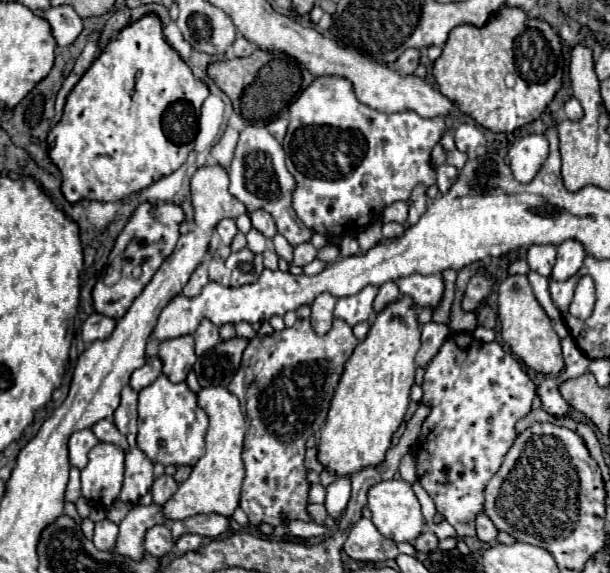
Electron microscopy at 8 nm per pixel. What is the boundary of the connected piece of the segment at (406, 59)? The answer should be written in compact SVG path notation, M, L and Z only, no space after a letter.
M406 50L392 66L394 66L396 72L400 72L400 76L408 76L408 74L412 74L416 70L418 56L420 56L418 50Z

